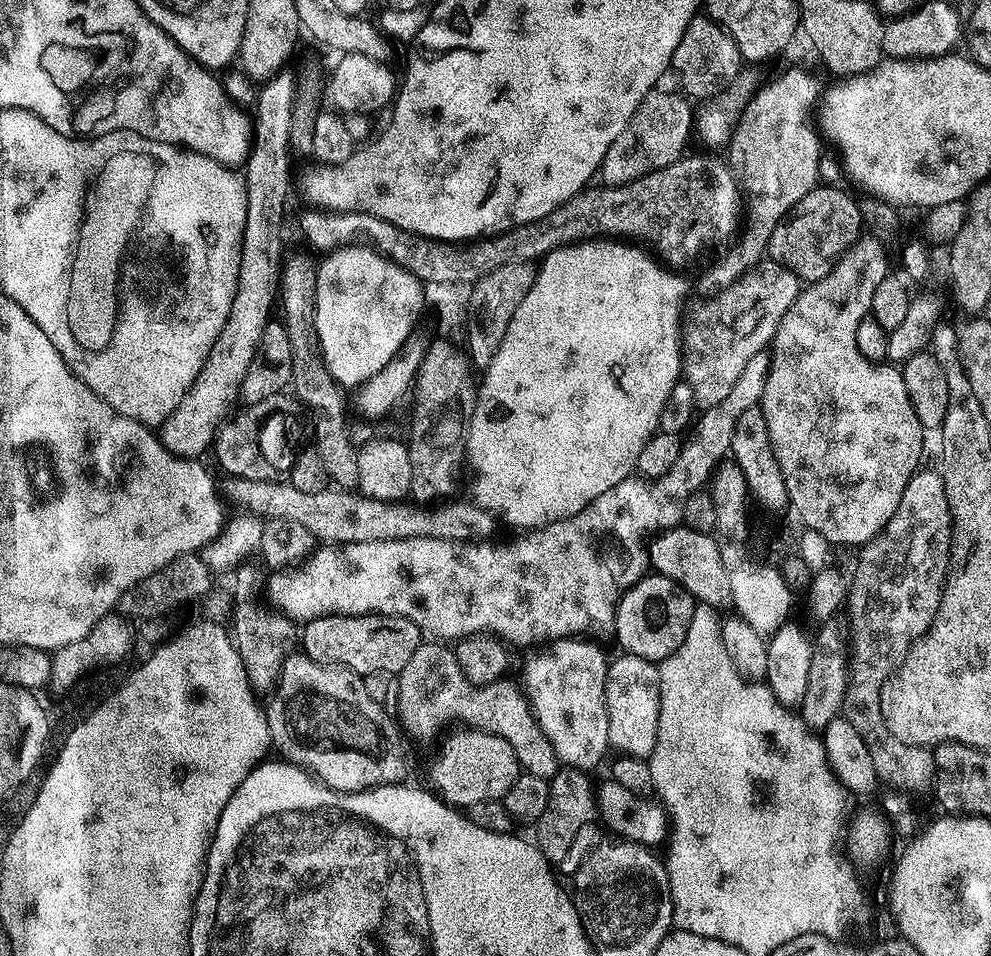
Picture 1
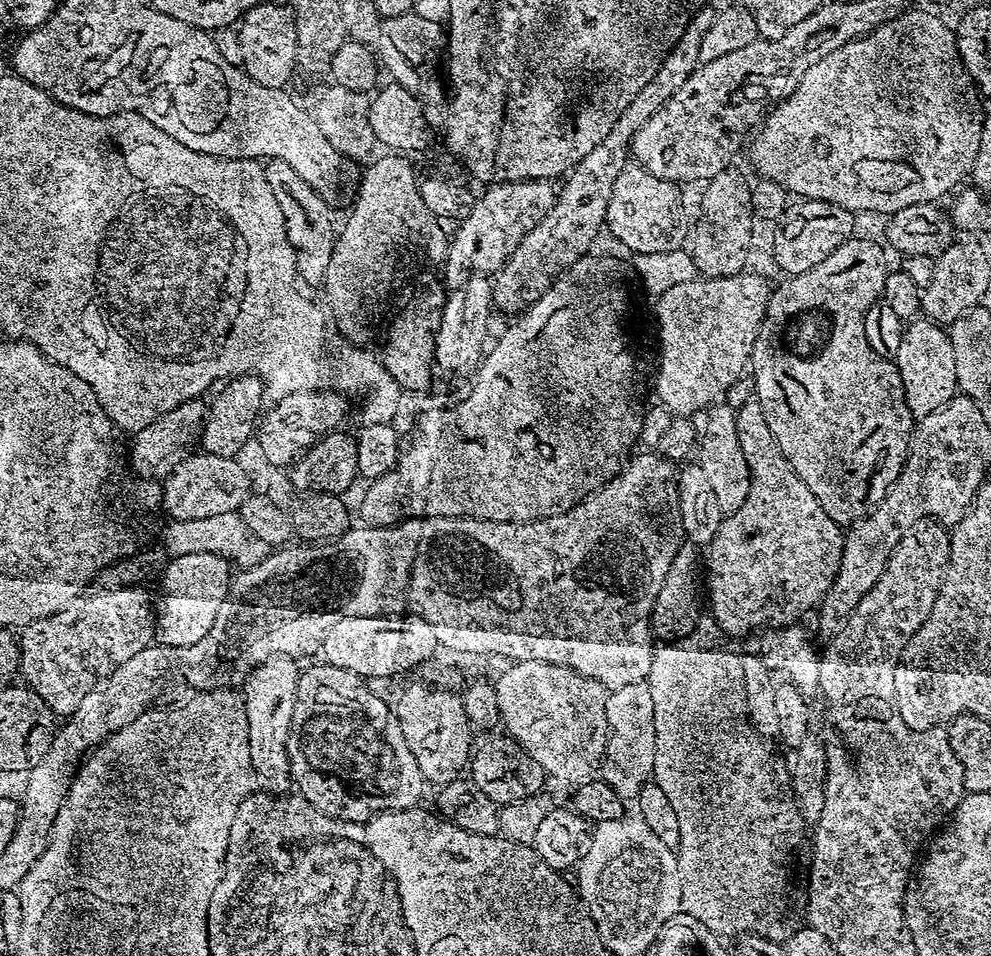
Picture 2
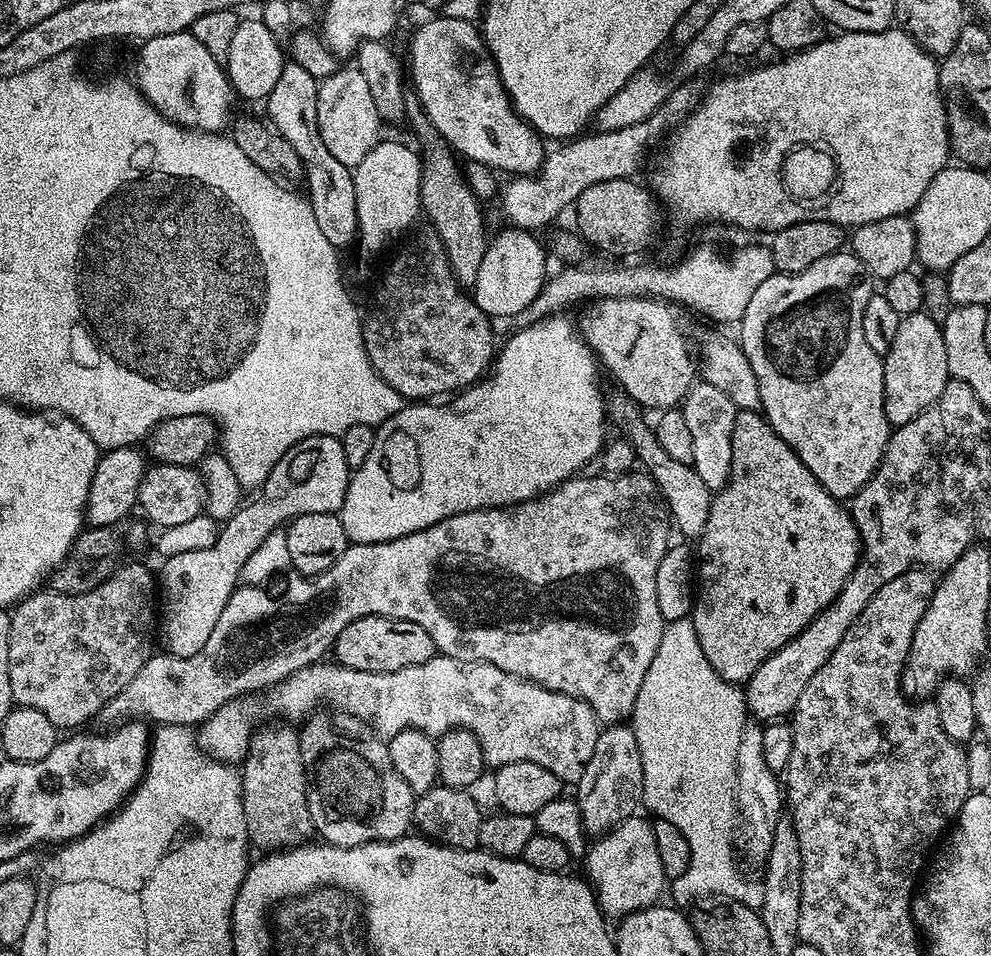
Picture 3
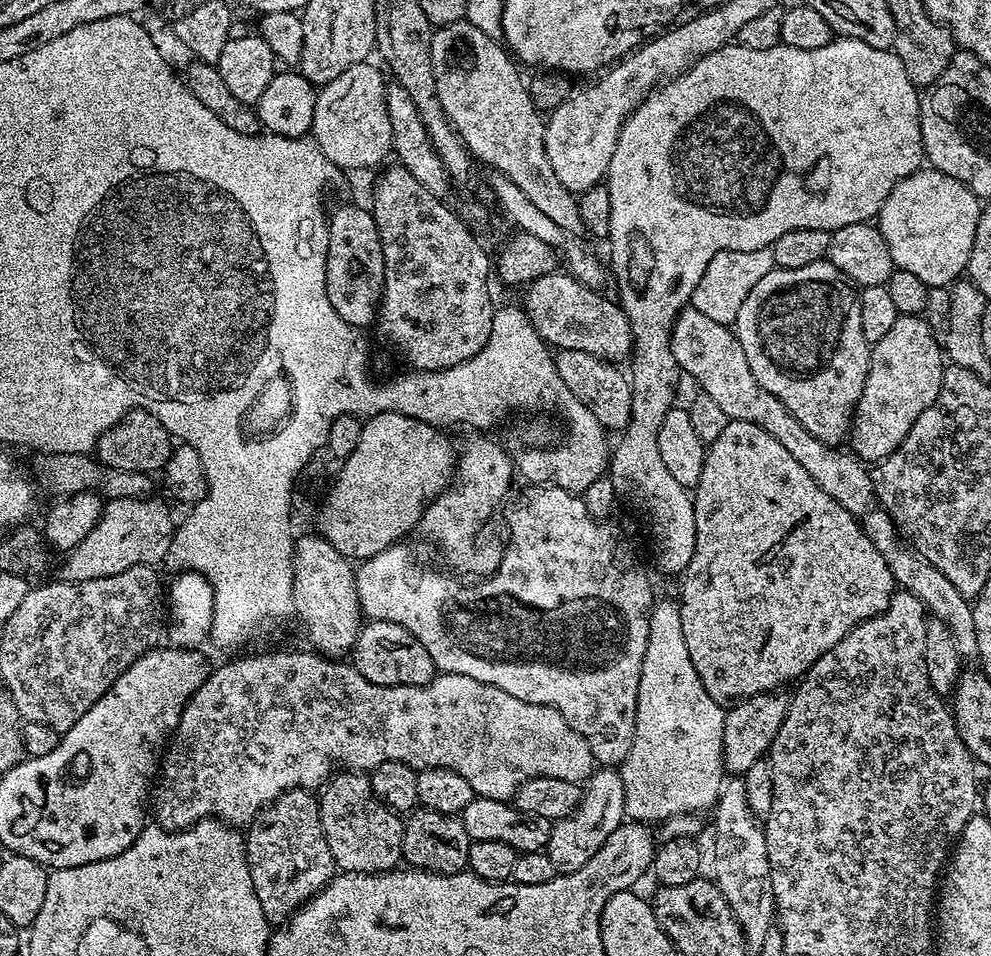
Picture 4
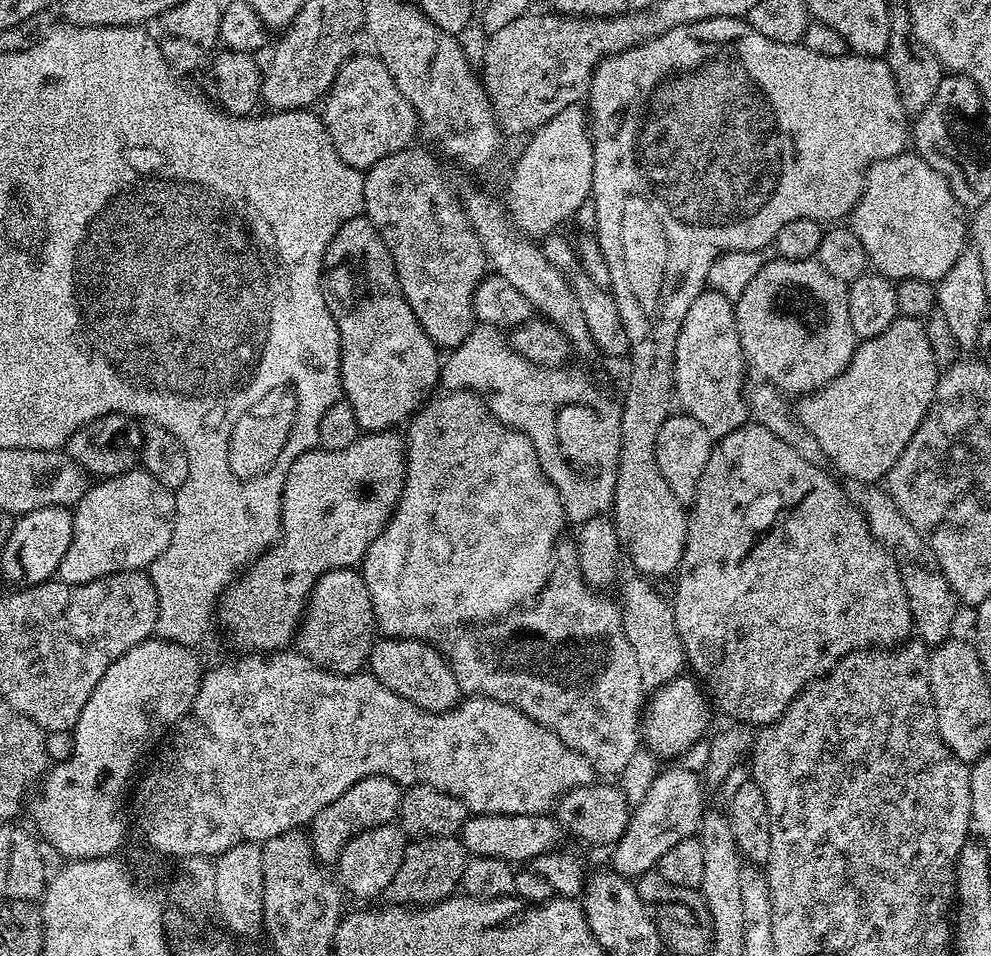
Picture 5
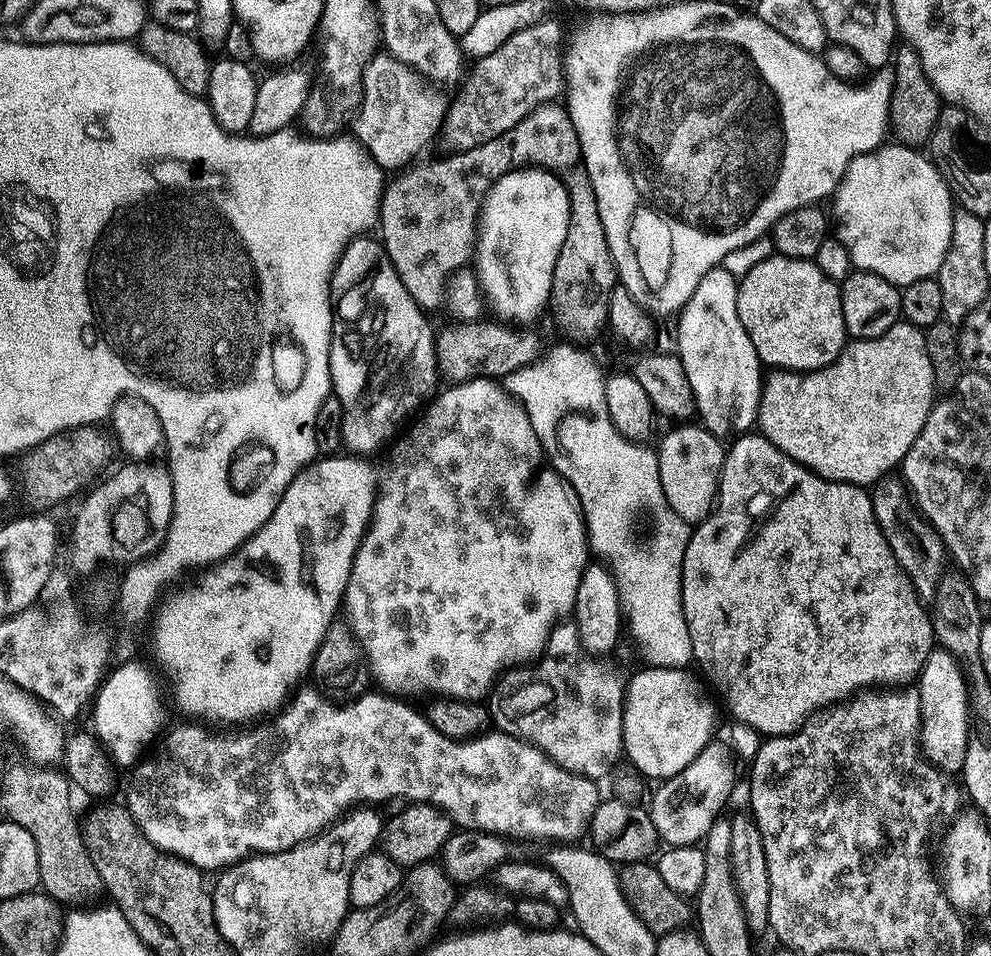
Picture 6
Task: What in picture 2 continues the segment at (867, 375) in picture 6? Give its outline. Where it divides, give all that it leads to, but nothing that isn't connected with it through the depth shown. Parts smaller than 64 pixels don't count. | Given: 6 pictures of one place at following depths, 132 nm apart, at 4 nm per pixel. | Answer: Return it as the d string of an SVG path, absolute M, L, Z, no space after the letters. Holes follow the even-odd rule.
M927 318L911 321L902 334L894 363L904 391L904 407L909 413L913 412L913 417L934 414L938 406L946 406L946 402L950 402L950 398L957 395L954 346L941 325L933 324Z

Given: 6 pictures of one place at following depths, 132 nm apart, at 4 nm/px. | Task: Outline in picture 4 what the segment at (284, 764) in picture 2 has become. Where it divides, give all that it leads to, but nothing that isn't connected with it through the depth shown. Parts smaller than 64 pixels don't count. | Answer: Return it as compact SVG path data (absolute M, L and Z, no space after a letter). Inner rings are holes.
M291 788L283 792L273 804L267 804L252 817L244 836L244 853L258 902L262 902L262 910L272 922L291 916L311 896L321 892L334 875L330 846L326 846L326 834L320 821L320 802L307 788Z

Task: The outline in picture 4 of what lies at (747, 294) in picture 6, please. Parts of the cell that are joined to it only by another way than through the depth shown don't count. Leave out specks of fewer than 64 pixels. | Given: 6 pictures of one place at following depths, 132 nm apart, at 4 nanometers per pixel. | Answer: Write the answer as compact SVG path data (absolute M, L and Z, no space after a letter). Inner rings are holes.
M827 259L810 262L810 266L798 266L798 270L786 270L773 266L770 274L766 274L766 278L762 278L762 282L758 282L758 286L754 286L754 290L750 290L746 302L742 302L742 310L738 310L734 333L738 342L742 344L742 351L746 353L746 362L750 362L750 370L754 373L754 378L758 378L758 386L762 386L762 390L770 390L770 394L774 394L774 398L781 400L786 408L802 422L802 426L806 426L806 430L810 430L810 434L814 434L816 438L827 444L843 445L843 440L845 443L850 432L852 413L857 402L860 401L862 388L866 386L870 363L870 345L868 339L862 334L860 298L852 281L845 278L833 264L829 264Z

